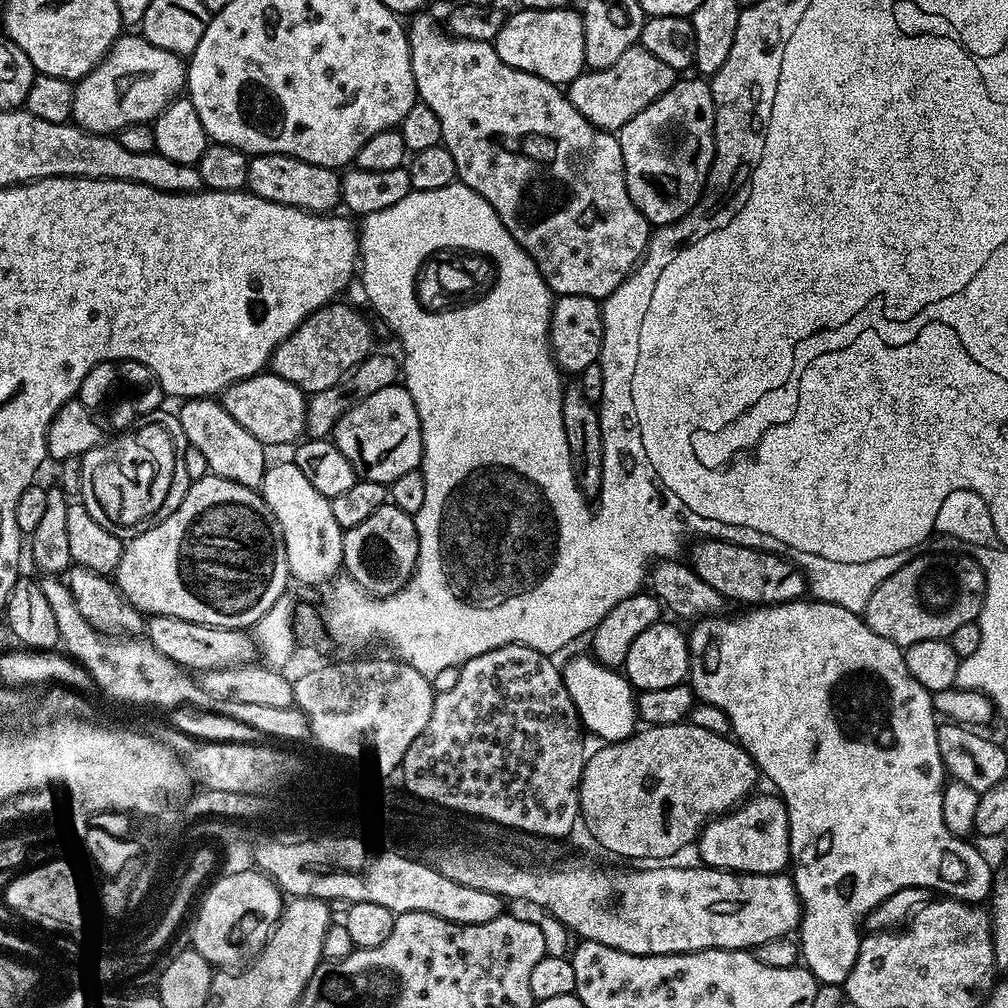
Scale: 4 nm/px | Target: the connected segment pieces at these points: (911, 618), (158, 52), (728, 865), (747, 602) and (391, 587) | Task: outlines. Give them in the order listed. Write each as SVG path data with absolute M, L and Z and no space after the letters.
M956 550L913 556L894 574L890 574L890 578L882 581L874 594L870 594L870 602L865 606L862 618L870 630L874 630L874 634L882 634L882 638L899 644L901 649L908 648L914 642L950 638L958 626L966 626L979 617L984 605L984 591L988 585L984 574L982 566L973 556Z
M121 35L95 68L75 85L71 119L85 132L116 134L131 124L155 121L185 87L186 64L177 53L148 43L143 35Z
M753 794L743 804L725 812L704 825L700 830L701 865L718 868L726 872L753 872L775 876L789 867L790 830L788 829L788 807L779 795L759 796Z
M700 538L691 545L692 557L690 563L692 569L707 582L718 594L722 594L725 601L737 600L740 606L759 606L762 604L785 604L791 600L799 600L806 592L806 573L798 564L791 560L777 556L774 552L763 552L760 548L747 548L741 544L735 544L729 540L715 538Z
M390 502L374 510L366 522L358 522L358 526L344 533L343 571L355 582L357 588L369 596L379 598L397 592L405 582L411 580L416 571L417 558L416 521L413 516L398 510L398 506Z

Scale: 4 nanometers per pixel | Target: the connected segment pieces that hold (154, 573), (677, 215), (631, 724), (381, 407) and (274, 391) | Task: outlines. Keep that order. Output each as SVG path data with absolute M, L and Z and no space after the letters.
M211 474L189 483L186 498L182 498L170 518L125 543L114 579L121 594L141 614L182 618L211 628L245 630L272 609L274 602L285 595L284 587L290 584L282 530L264 497L255 488Z
M677 79L666 94L618 129L630 202L652 226L673 224L696 205L716 158L716 102L712 99L712 86L707 79L695 79Z
M592 654L587 656L576 656L568 665L563 665L562 675L564 685L574 702L576 712L580 716L580 723L589 733L592 732L600 739L600 742L615 742L624 740L631 736L638 728L638 696L634 691L632 684L628 681L623 671L615 667L608 667L597 660Z
M400 382L348 408L346 414L338 418L331 439L336 441L338 450L350 458L350 466L354 466L357 477L385 486L392 485L394 478L402 478L402 474L417 471L426 456L414 398L410 398L407 388Z
M265 370L259 376L234 382L224 389L222 403L226 414L230 414L230 418L234 418L238 426L250 430L250 434L254 434L254 438L258 438L265 446L271 444L292 446L305 435L308 409L306 393L298 386L286 382L286 378L273 376L271 371Z

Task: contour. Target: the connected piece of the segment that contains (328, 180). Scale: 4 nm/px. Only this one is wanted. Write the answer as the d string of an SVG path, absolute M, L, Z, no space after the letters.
M256 154L248 161L247 187L253 196L260 196L263 200L288 204L291 208L302 208L313 214L328 214L342 200L342 180L336 175L333 169L320 168L294 156Z

